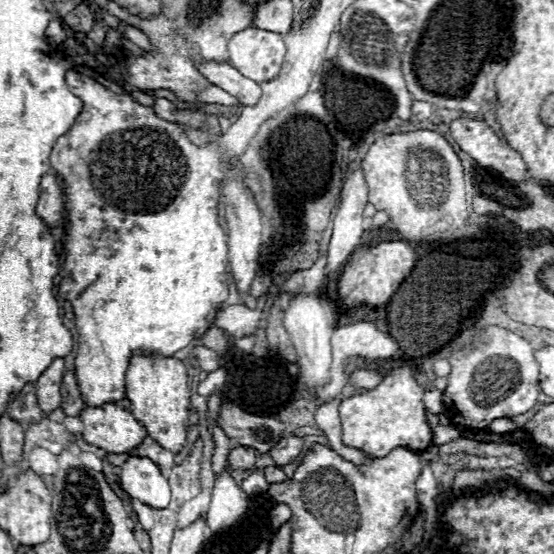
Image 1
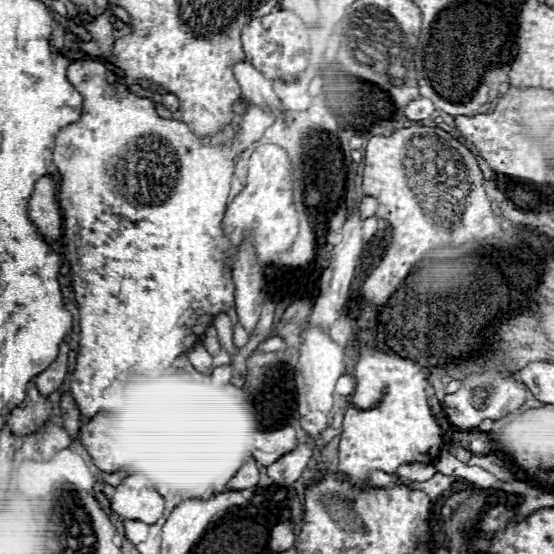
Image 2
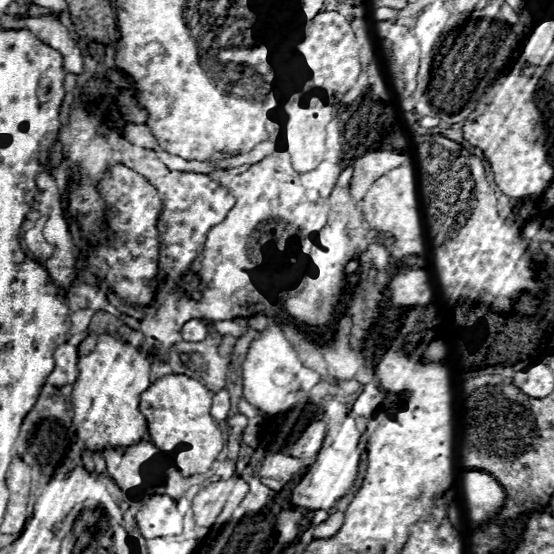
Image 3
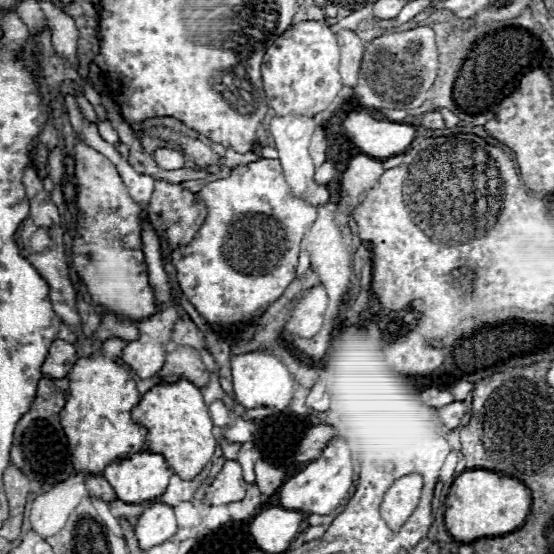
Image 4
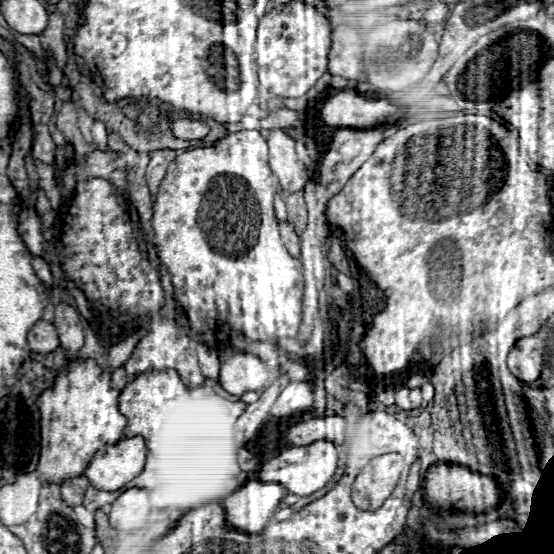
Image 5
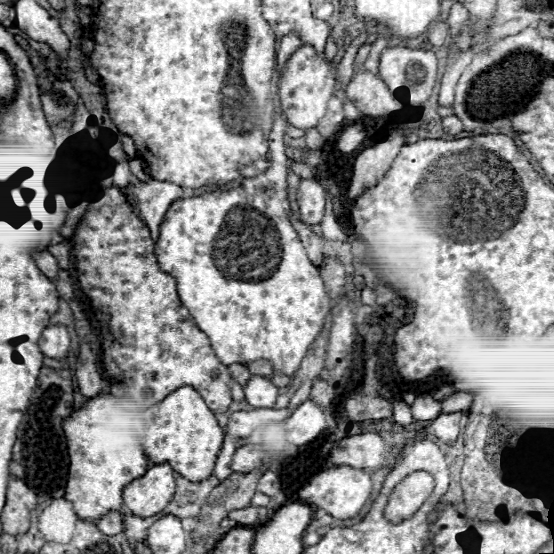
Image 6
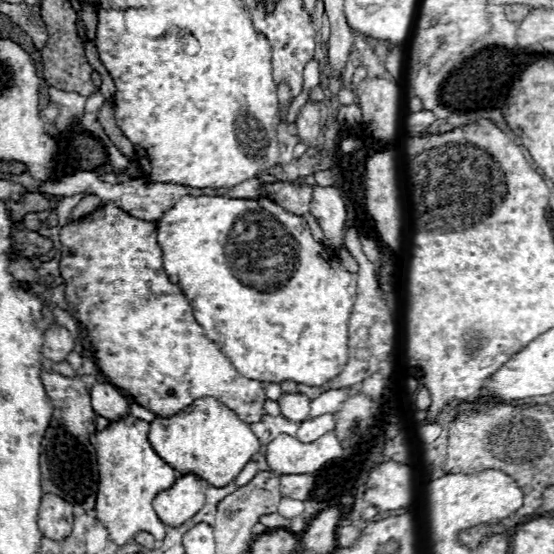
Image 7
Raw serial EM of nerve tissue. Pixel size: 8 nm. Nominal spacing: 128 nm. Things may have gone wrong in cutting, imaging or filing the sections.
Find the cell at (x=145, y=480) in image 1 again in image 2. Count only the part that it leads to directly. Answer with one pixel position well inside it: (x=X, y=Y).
(x=136, y=499)

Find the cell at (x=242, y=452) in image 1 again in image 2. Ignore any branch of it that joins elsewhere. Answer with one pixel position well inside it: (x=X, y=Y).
(x=246, y=479)

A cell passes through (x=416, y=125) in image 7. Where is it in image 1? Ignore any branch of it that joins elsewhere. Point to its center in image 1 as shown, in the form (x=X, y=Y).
(x=422, y=110)

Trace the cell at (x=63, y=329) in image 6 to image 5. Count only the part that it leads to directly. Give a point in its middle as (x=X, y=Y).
(x=43, y=339)

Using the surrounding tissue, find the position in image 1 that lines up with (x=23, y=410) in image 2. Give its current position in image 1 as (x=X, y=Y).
(x=28, y=413)

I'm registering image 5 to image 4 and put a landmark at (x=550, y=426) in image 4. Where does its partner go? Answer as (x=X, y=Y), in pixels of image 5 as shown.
(x=515, y=414)

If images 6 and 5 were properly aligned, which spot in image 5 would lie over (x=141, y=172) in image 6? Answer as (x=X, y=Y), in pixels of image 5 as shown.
(x=126, y=153)

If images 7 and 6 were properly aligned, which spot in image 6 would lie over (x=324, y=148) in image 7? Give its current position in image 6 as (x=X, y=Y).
(x=317, y=150)

